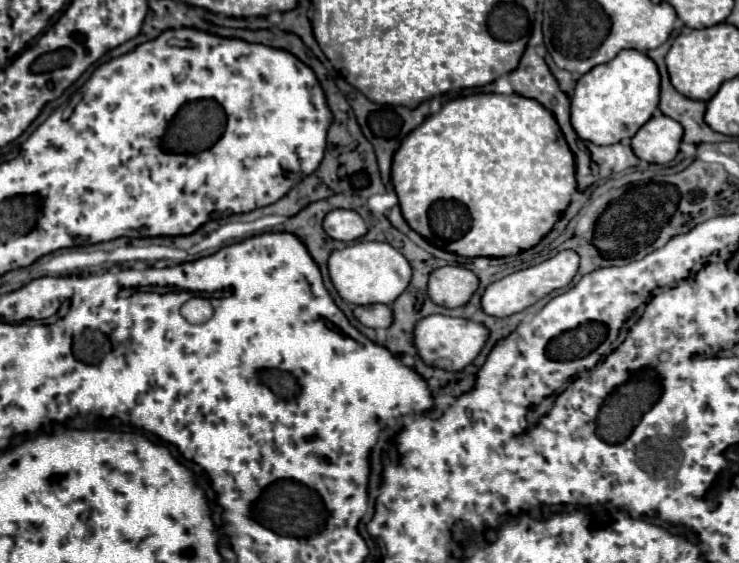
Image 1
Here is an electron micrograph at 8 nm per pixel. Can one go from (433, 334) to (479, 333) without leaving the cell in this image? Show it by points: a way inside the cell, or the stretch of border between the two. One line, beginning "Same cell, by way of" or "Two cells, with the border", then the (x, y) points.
Same cell, by way of (455, 331)

